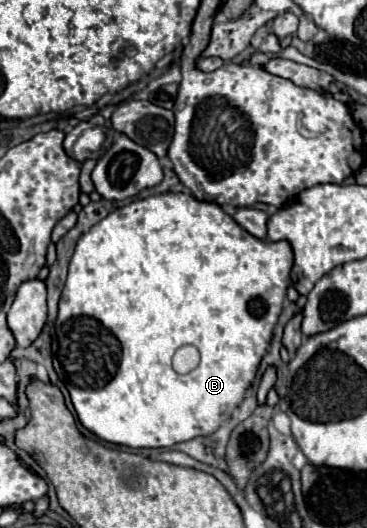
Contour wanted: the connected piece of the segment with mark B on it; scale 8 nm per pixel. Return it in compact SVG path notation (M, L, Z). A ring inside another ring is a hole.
M161 193L147 199L133 201L121 209L109 213L103 221L93 225L87 233L83 233L77 241L75 253L69 263L69 277L65 281L59 315L55 321L57 341L59 341L59 363L63 371L59 371L63 385L67 387L77 417L85 429L95 433L99 439L105 439L115 445L125 445L131 449L173 447L175 443L189 441L195 437L205 437L215 433L223 421L227 421L233 409L243 401L243 395L251 381L255 379L257 367L267 351L271 341L271 331L279 319L281 305L287 291L287 279L293 267L293 251L287 241L261 241L249 235L231 215L227 215L217 203L197 201L189 193ZM89 317L99 321L103 327L83 327L79 319ZM181 345L195 345L201 353L201 363L187 375L177 375L171 369L171 357Z

